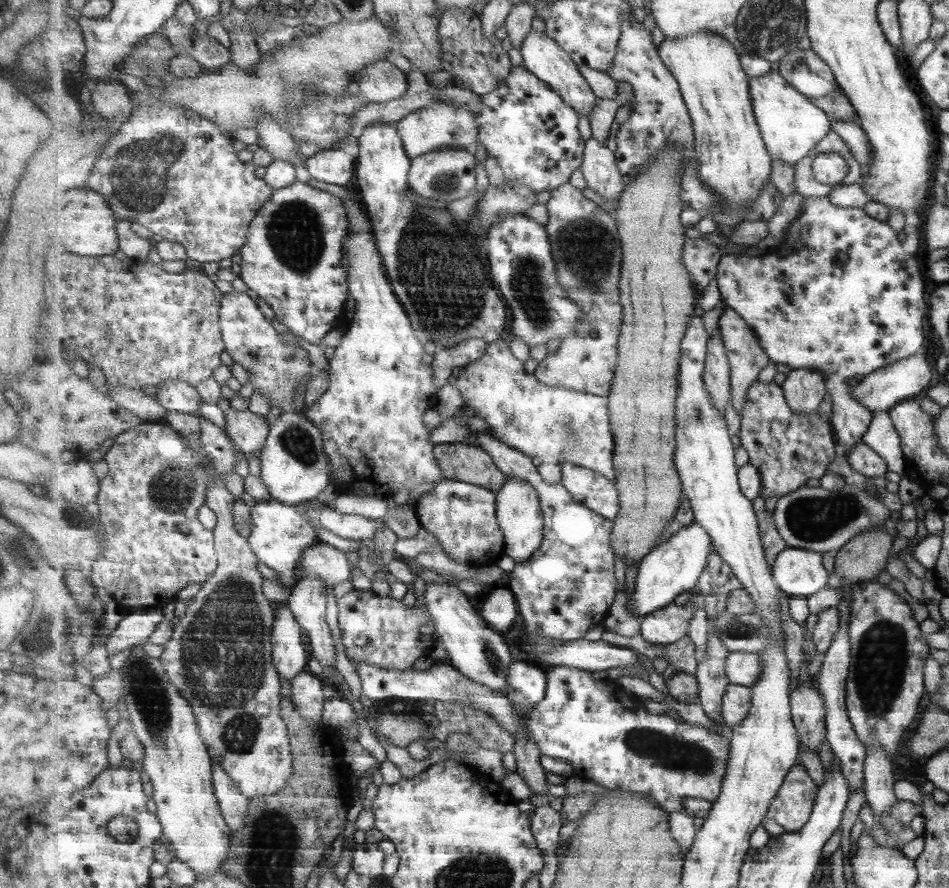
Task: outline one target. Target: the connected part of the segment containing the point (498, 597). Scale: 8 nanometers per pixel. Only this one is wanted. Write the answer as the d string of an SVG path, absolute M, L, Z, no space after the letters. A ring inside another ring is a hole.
M492 587L478 606L488 625L497 632L509 630L520 614L514 592L505 587Z

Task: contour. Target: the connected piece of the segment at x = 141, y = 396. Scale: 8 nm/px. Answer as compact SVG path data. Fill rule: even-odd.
M106 385L104 391L109 393L115 401L137 416L140 416L145 422L167 422L168 408L162 407L160 402L145 394L143 390L137 388L110 388Z

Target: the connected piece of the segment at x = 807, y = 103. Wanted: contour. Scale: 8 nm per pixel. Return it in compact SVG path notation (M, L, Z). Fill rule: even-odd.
M771 72L750 80L757 123L772 158L791 167L809 156L833 128L832 120L821 108L779 72Z

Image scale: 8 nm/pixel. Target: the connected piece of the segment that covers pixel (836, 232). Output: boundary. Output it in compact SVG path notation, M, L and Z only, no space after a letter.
M803 196L803 198L805 200L800 207L799 216L790 224L785 239L777 249L760 256L754 256L753 253L749 255L725 254L720 260L718 274L715 277L721 292L721 298L726 306L736 310L752 326L752 329L757 332L771 362L786 365L791 370L807 369L819 371L827 378L826 387L829 394L831 394L833 404L830 423L832 424L836 441L839 444L840 452L849 457L852 448L857 446L863 433L867 430L872 413L864 406L857 404L854 396L852 396L853 386L849 386L848 380L852 376L857 376L857 374L868 375L875 370L892 365L898 361L903 361L905 358L913 357L915 352L921 348L921 344L923 344L923 330L921 330L923 326L921 326L921 322L923 322L923 316L927 312L925 284L923 284L921 272L917 270L915 258L901 250L901 242L897 240L897 234L885 222L877 222L877 220L869 218L862 208L841 208L840 206L835 206L829 197Z

